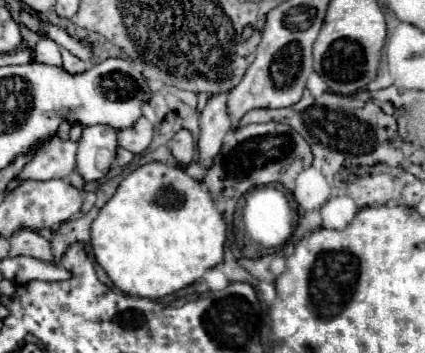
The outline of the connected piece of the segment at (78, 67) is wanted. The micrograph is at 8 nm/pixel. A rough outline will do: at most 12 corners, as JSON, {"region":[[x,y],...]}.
{"region":[[66,49],[62,53],[62,67],[68,73],[84,73],[90,63],[80,61]]}

